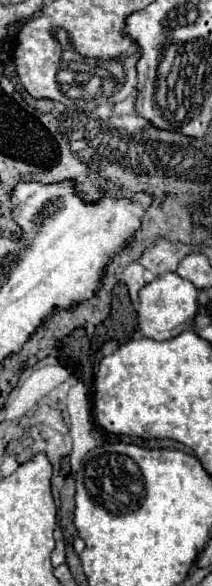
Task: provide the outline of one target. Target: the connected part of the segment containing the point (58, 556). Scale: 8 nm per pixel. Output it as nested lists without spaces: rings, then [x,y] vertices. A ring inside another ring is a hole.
[[[59,529],[55,531],[55,541],[57,541],[57,543],[55,543],[55,549],[53,549],[53,553],[51,553],[51,563],[53,563],[53,567],[65,563],[65,541],[63,541],[63,535],[61,535]]]

